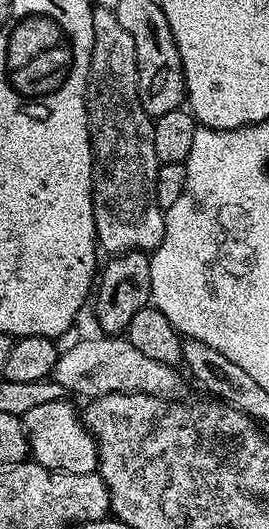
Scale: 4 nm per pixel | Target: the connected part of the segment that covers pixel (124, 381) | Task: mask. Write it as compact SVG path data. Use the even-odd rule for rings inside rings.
M96 335L96 340L79 340L60 351L53 378L72 397L94 398L114 392L144 392L150 396L174 397L179 376L170 364L153 362L122 335Z

